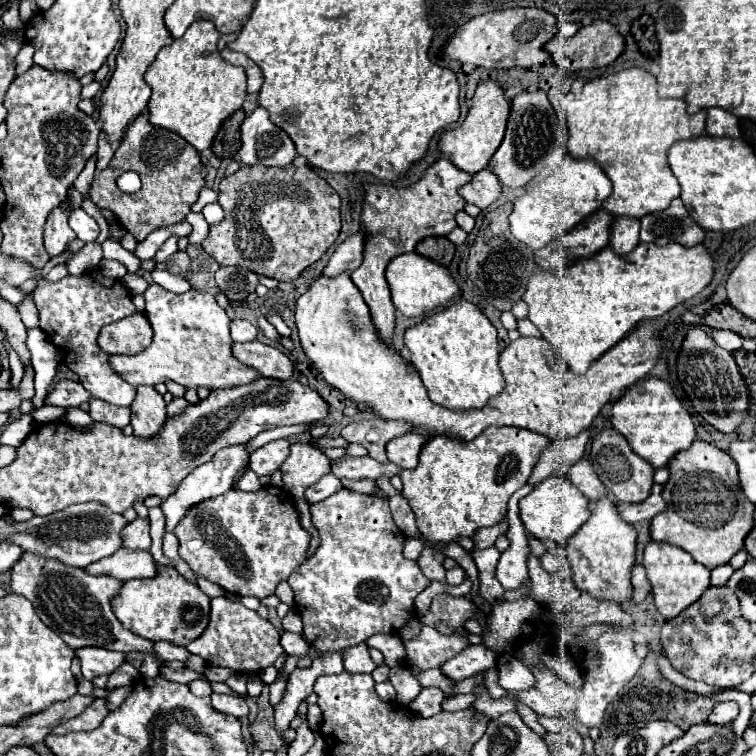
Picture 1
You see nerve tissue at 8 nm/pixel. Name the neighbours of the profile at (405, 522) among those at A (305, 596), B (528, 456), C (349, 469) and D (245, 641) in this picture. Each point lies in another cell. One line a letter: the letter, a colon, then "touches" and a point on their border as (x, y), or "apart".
A: touches (394, 521)
B: touches (413, 513)
C: touches (382, 475)
D: apart

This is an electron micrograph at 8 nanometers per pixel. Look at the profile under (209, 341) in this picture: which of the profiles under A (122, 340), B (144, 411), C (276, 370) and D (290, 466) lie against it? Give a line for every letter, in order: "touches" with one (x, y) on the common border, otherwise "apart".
A: touches (146, 347)
B: touches (145, 385)
C: touches (241, 361)
D: apart

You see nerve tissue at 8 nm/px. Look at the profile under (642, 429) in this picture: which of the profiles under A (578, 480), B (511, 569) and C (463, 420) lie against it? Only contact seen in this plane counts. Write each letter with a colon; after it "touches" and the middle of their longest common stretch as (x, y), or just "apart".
A: apart
B: apart
C: touches (621, 393)

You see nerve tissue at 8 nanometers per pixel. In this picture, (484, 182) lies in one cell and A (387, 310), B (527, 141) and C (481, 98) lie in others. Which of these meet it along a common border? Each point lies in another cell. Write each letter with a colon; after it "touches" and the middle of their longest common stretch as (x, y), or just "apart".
A: touches (460, 187)
B: touches (494, 173)
C: touches (479, 171)

